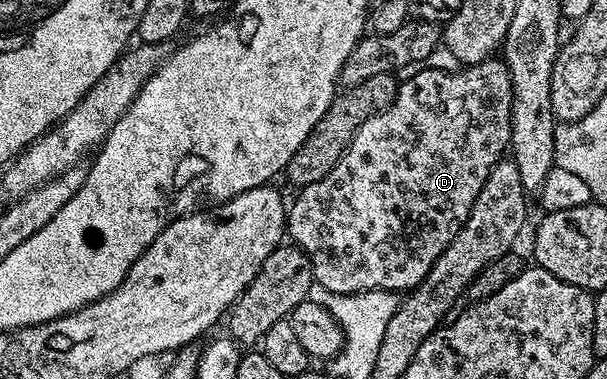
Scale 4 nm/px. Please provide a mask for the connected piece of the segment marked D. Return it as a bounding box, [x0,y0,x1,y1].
[287,59,513,294]

